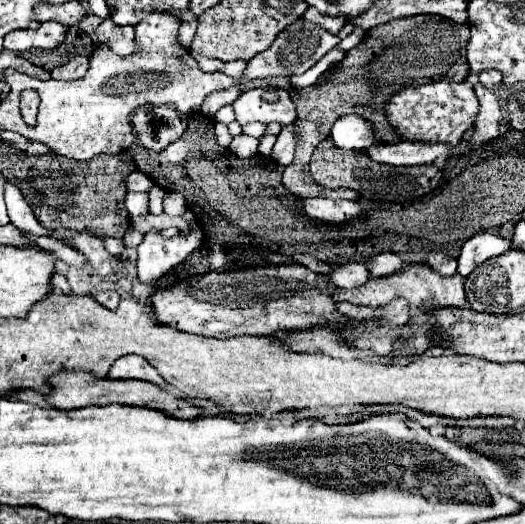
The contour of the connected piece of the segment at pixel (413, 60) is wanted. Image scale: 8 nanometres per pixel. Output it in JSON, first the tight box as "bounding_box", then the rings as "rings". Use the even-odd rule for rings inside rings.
{"bounding_box":[241,16,469,200],"rings":[[[407,16],[391,20],[383,26],[375,26],[367,30],[363,42],[347,52],[343,62],[333,66],[333,70],[321,74],[313,86],[307,88],[291,88],[289,78],[267,78],[267,80],[253,80],[241,86],[241,92],[259,88],[259,86],[283,86],[289,90],[293,102],[297,104],[297,132],[299,132],[299,146],[295,152],[295,160],[285,168],[283,172],[283,186],[299,196],[299,198],[347,198],[347,200],[359,200],[359,194],[355,190],[347,188],[323,188],[307,170],[307,162],[323,138],[329,136],[329,128],[333,122],[345,114],[357,114],[363,118],[371,118],[375,122],[377,140],[385,144],[399,142],[395,138],[395,132],[391,126],[387,126],[387,116],[383,114],[383,104],[391,100],[391,92],[399,92],[407,86],[421,86],[435,80],[453,80],[463,82],[469,74],[469,64],[465,58],[465,46],[469,42],[469,26],[451,22],[443,16]],[[269,82],[269,84],[267,84]]]}

